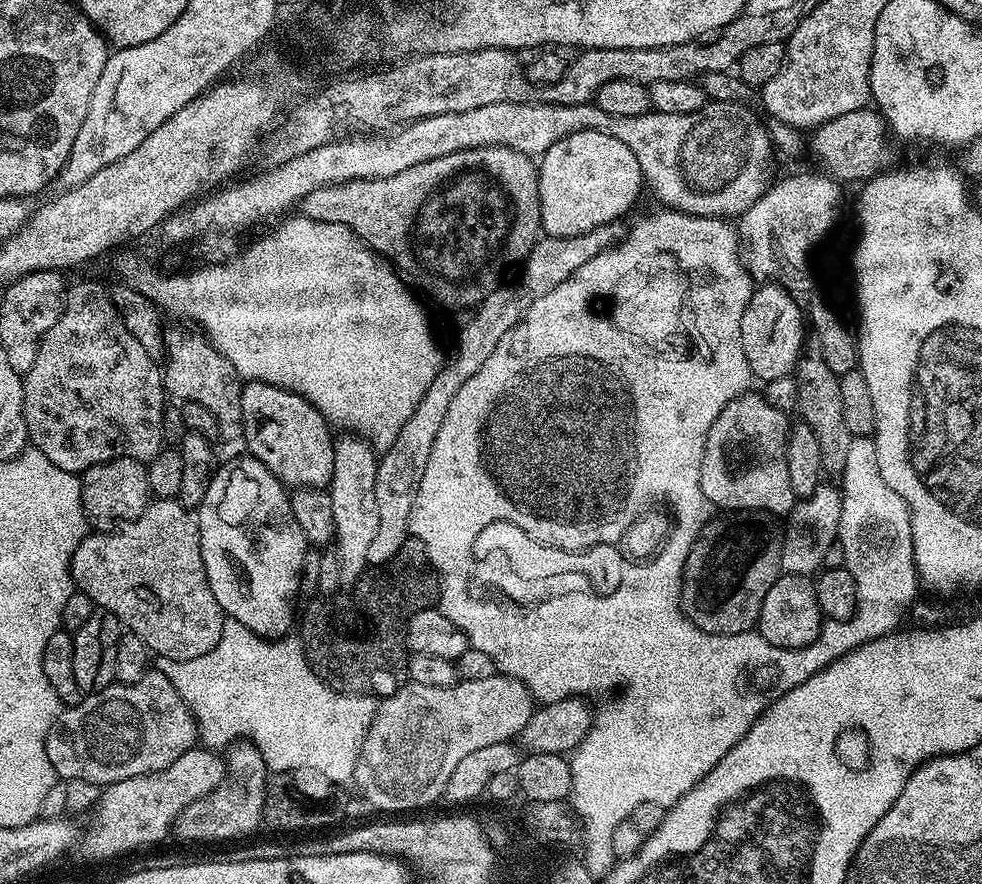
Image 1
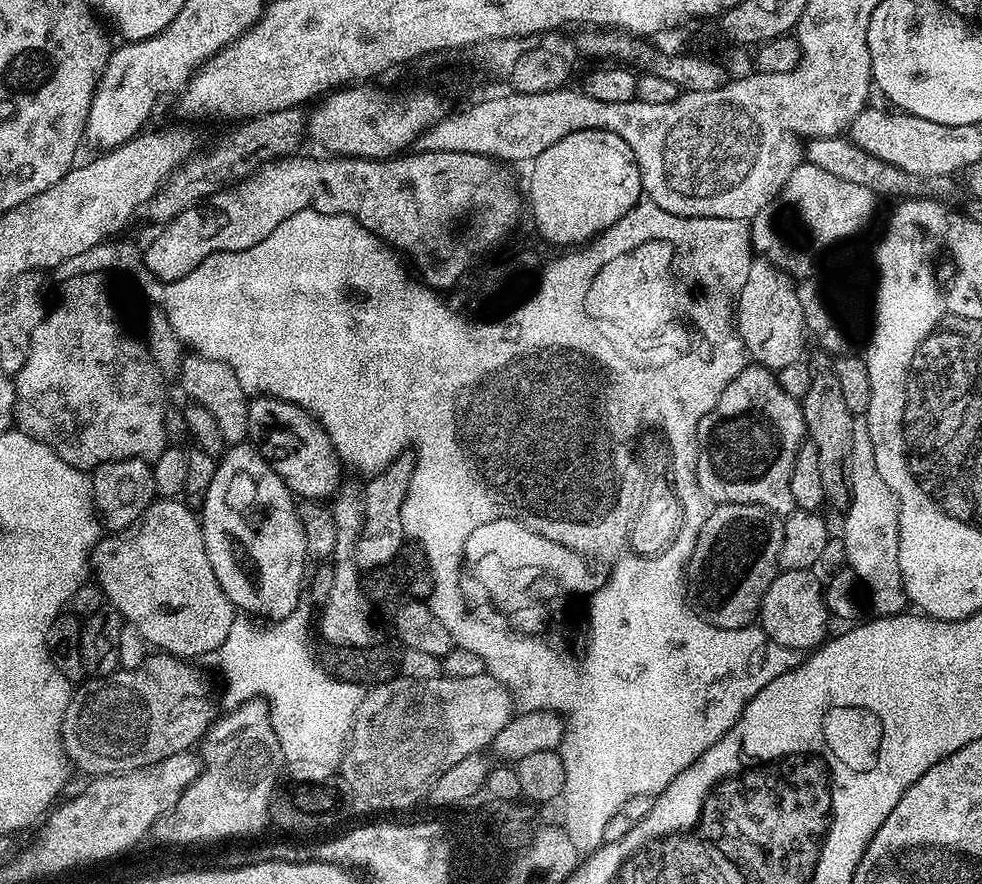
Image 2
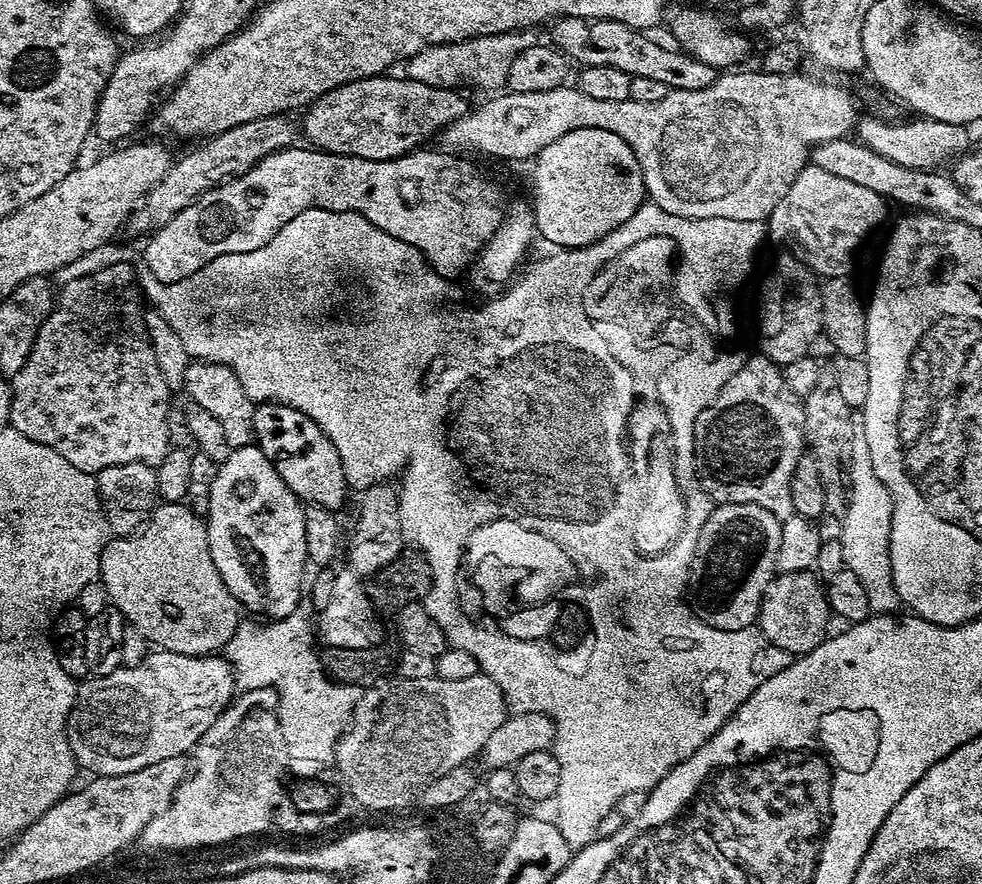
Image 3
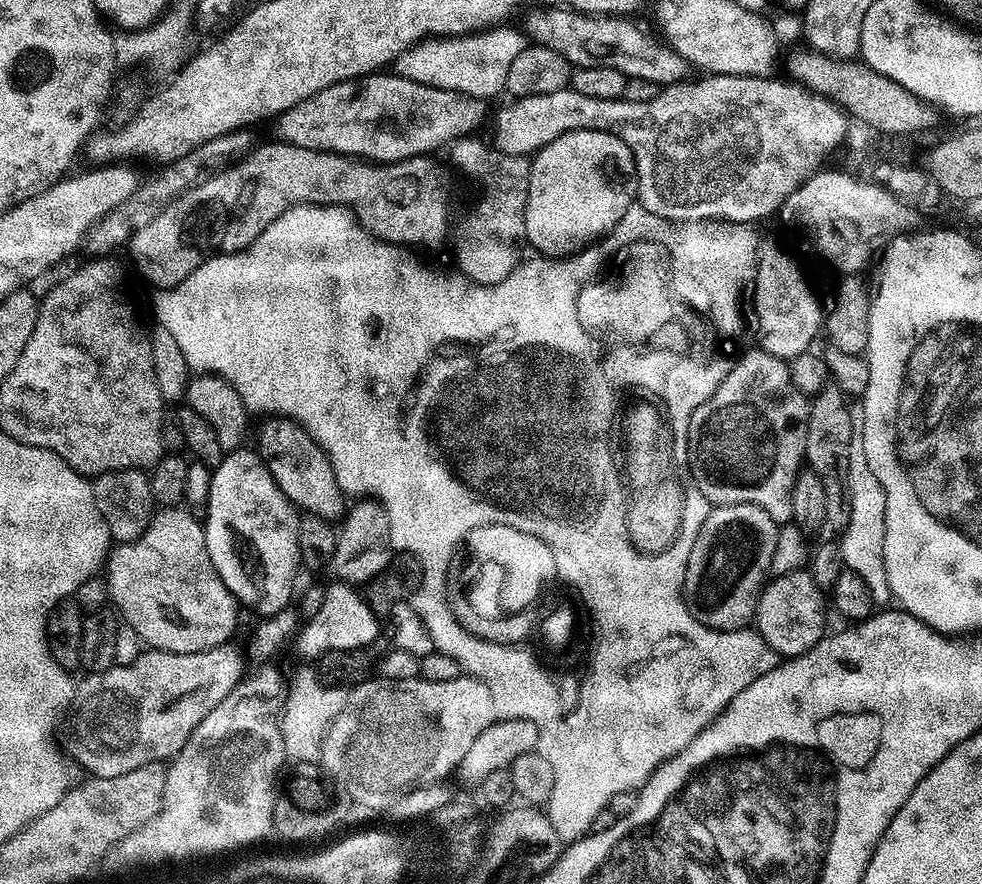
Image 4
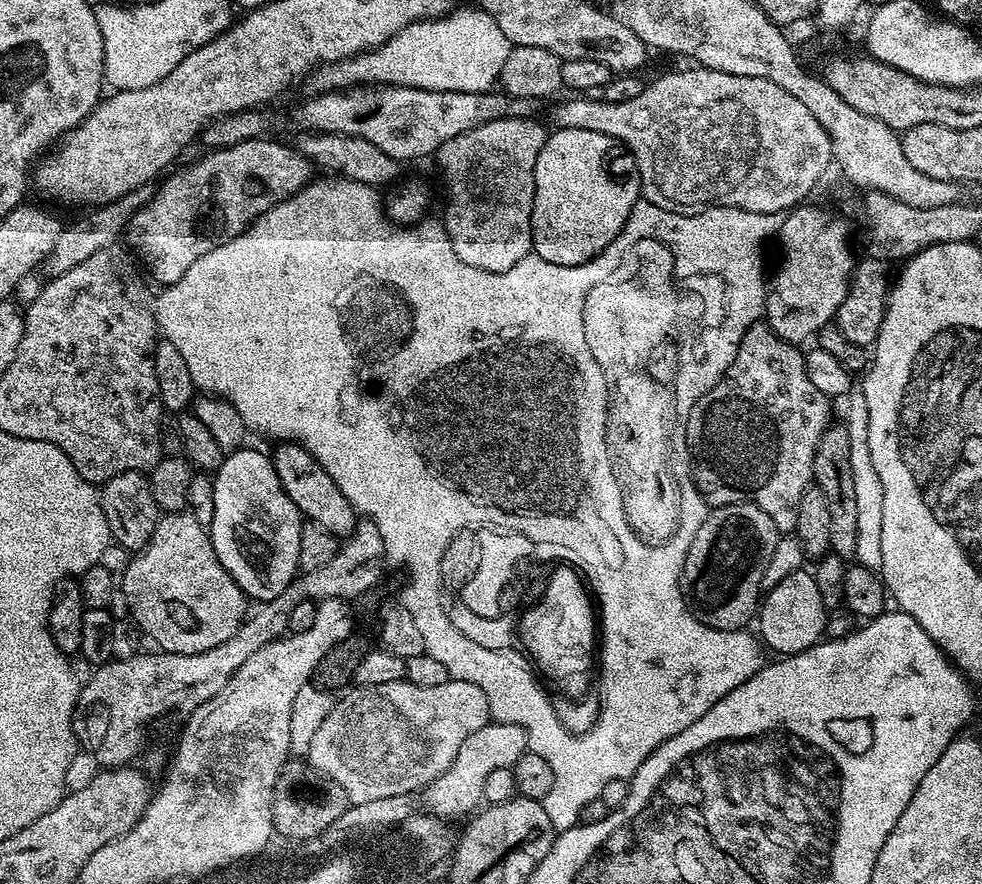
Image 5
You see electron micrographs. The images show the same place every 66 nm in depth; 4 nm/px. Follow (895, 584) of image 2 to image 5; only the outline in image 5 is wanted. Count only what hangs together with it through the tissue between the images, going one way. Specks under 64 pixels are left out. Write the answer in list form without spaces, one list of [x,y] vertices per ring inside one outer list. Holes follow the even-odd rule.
[[[853,390],[835,397],[834,412],[848,427],[850,434],[850,470],[854,474],[854,494],[858,498],[858,542],[856,543],[855,563],[878,570],[882,566],[882,478],[874,470],[868,445],[868,411],[863,391]]]

